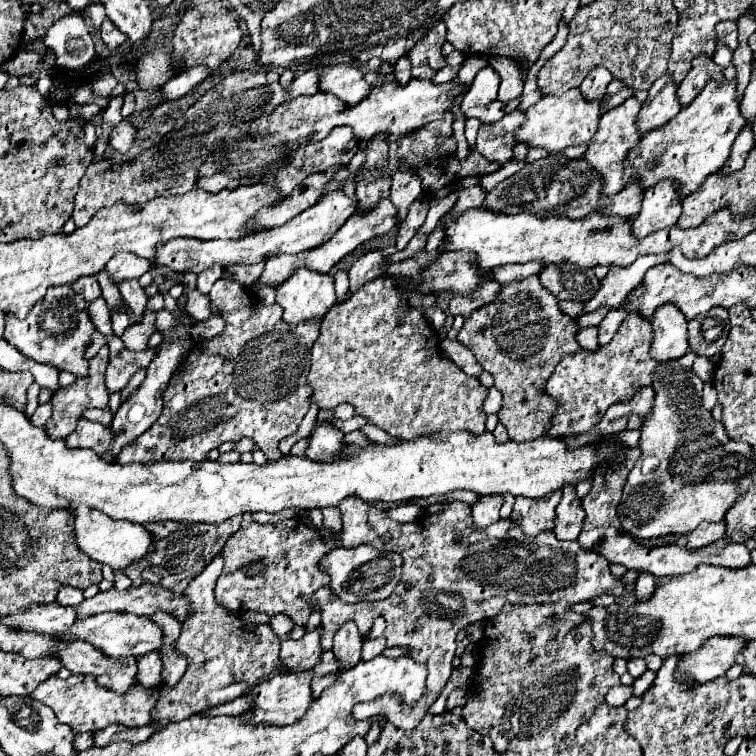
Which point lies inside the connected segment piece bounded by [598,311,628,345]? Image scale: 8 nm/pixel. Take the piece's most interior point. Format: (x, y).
(606, 329)

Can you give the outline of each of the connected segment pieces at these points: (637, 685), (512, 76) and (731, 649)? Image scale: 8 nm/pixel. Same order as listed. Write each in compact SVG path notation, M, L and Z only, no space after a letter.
M646 671L642 677L638 677L636 681L634 681L634 695L642 695L652 683L654 683L654 679L656 679L656 673L654 671Z
M490 57L488 65L494 67L494 71L500 75L500 89L498 89L498 101L508 103L510 99L516 99L522 95L522 75L516 63L508 57Z
M716 637L708 639L700 651L684 655L678 663L678 671L682 679L708 683L716 677L722 677L734 663L736 655L746 647L746 639L742 637Z

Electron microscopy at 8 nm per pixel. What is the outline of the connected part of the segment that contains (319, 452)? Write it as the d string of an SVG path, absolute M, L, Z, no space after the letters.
M316 421L310 433L306 455L310 459L332 459L332 455L340 455L340 451L346 447L342 443L342 435L344 433L336 429L332 423Z

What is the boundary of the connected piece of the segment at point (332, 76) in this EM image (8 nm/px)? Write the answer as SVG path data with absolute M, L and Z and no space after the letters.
M330 65L324 67L320 89L338 95L342 101L350 105L356 105L372 91L372 85L364 79L364 71L360 67Z

